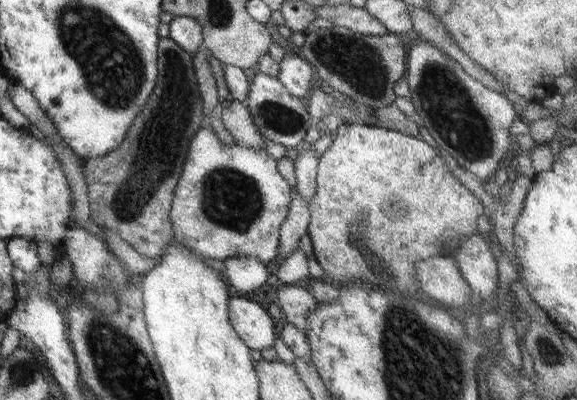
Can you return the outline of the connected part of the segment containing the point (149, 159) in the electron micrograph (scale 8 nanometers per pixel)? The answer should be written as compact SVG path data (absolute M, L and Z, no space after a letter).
M162 37L159 39L157 44L157 81L154 85L154 90L150 95L150 98L147 100L147 103L142 107L141 112L138 113L132 124L130 125L129 130L127 130L126 136L122 141L122 144L111 150L108 154L104 156L98 156L96 158L82 158L81 159L81 168L83 175L85 176L85 183L87 184L87 195L89 198L89 218L96 224L96 226L104 226L112 232L116 232L124 242L126 242L136 253L146 257L148 259L158 258L160 255L164 254L164 248L168 244L173 243L172 236L172 226L168 220L168 212L170 212L171 202L173 197L173 190L178 182L179 176L183 171L183 164L187 157L187 150L191 141L191 138L194 136L194 133L206 125L202 112L202 99L197 87L197 82L194 74L193 67L193 57L191 53L187 53L185 50L182 50L173 40L170 40L168 37Z

